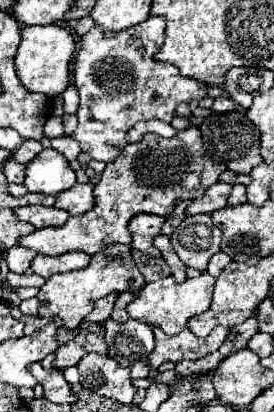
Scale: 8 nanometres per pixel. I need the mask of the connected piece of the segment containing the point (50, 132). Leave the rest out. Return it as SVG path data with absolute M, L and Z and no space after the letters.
M50 116L48 122L44 124L44 134L48 138L60 138L62 136L62 118L60 116Z

